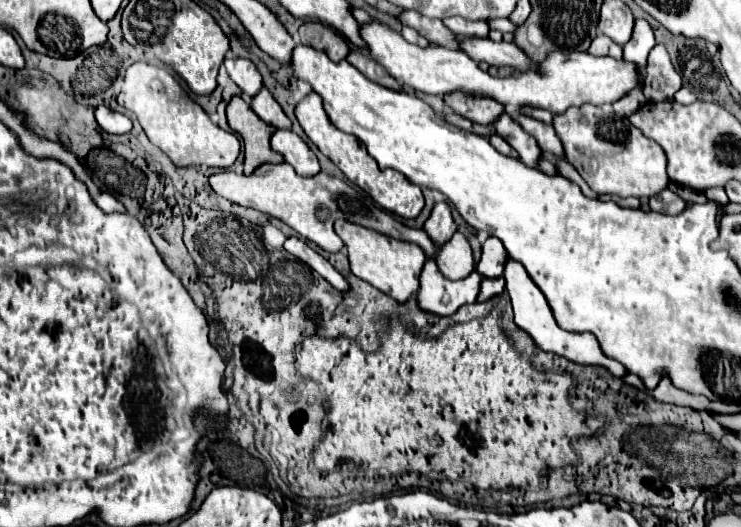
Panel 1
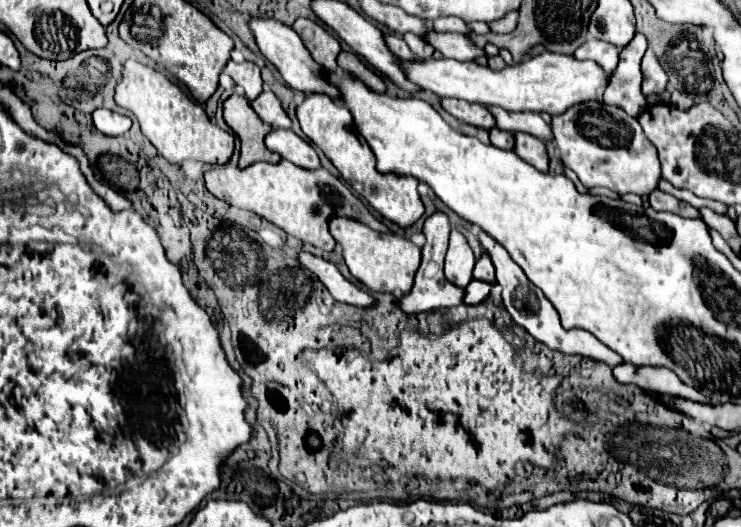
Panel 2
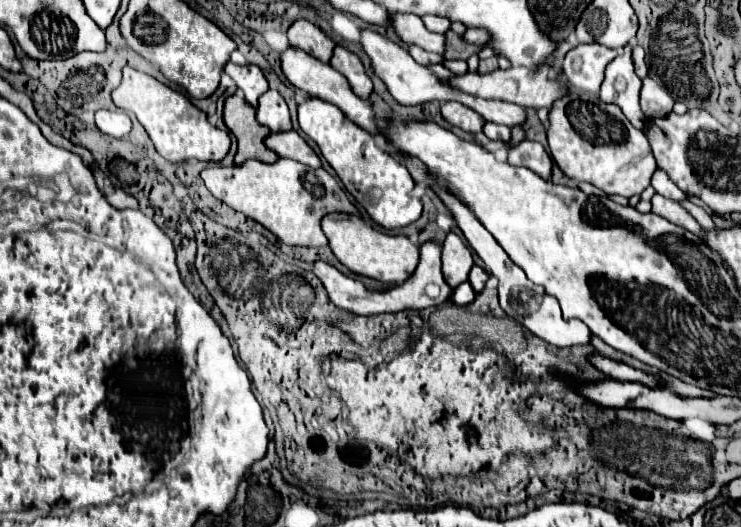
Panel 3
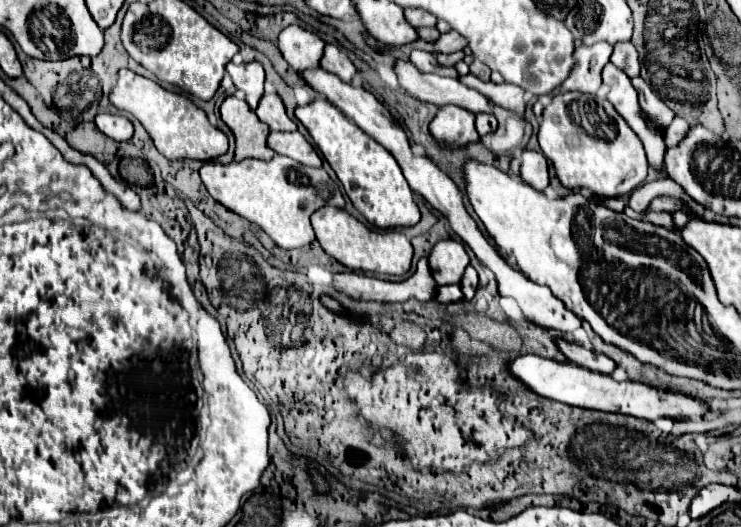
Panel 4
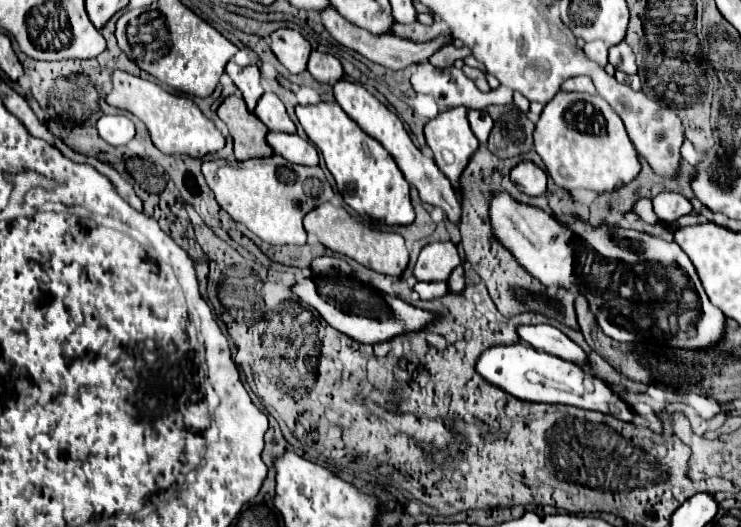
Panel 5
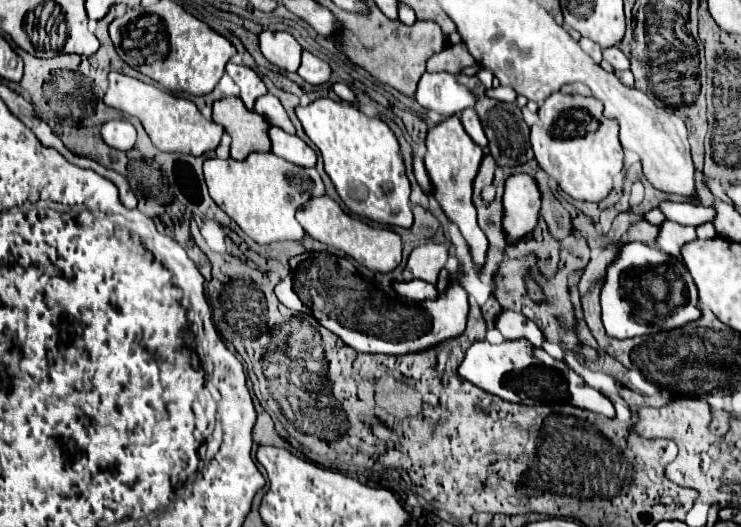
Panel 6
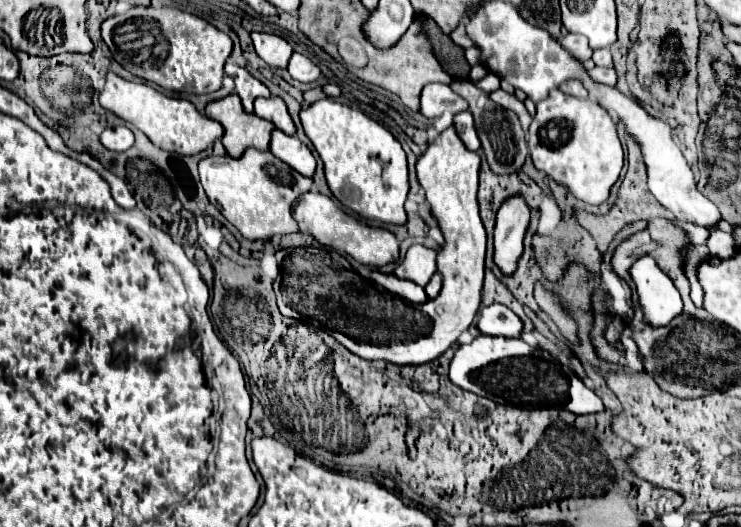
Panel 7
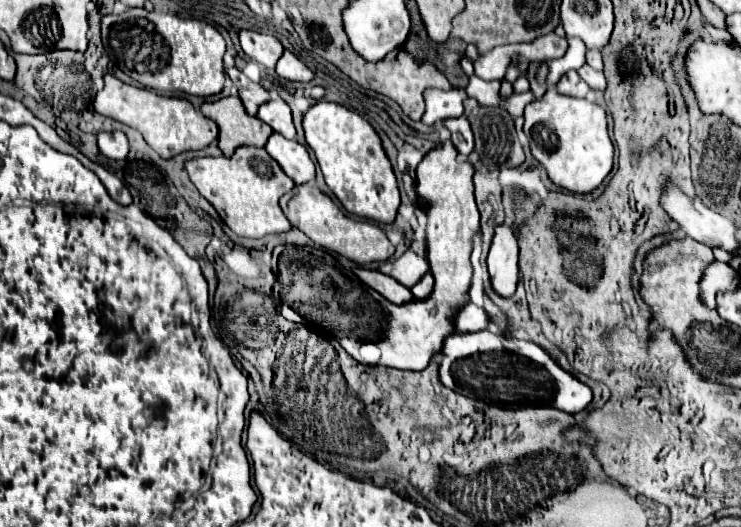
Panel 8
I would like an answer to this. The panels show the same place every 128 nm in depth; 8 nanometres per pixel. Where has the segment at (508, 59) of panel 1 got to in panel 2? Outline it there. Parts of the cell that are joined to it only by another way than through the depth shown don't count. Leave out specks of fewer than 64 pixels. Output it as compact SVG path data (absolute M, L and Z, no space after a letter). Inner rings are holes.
M428 32L424 36L436 50L442 52L446 58L454 60L476 60L478 56L486 56L484 48L478 48L468 36L464 34L454 34L454 32Z

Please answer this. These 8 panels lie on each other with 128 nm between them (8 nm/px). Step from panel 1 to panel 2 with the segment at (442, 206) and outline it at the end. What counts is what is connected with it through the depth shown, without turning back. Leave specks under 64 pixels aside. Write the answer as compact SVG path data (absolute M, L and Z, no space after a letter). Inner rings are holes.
M436 210L426 222L424 222L424 236L426 244L421 248L421 263L414 277L414 288L410 294L404 294L400 298L400 306L408 314L418 314L418 312L432 312L432 310L444 310L444 308L454 308L462 304L464 288L458 288L456 284L450 284L444 278L444 254L448 248L448 236L450 236L450 220L444 212Z

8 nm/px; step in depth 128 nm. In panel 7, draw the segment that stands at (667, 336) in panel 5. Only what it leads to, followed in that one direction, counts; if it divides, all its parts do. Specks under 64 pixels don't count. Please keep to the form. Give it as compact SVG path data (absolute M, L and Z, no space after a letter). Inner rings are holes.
M642 256L628 270L642 306L644 322L652 328L666 326L682 312L682 298L674 282L658 268L652 256Z

